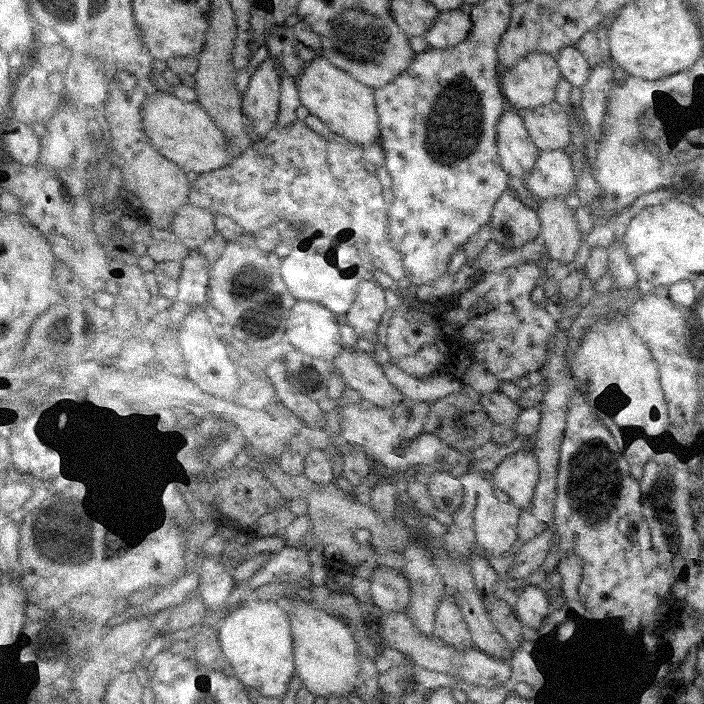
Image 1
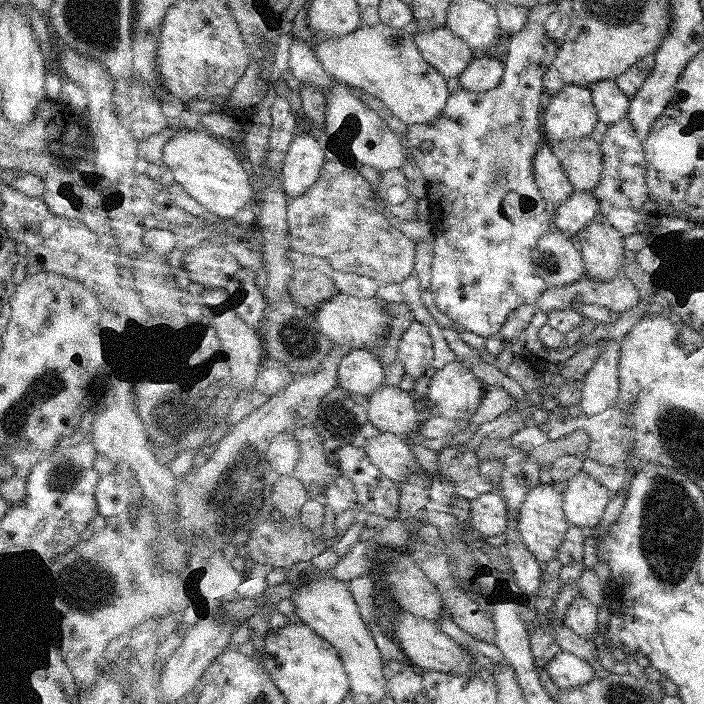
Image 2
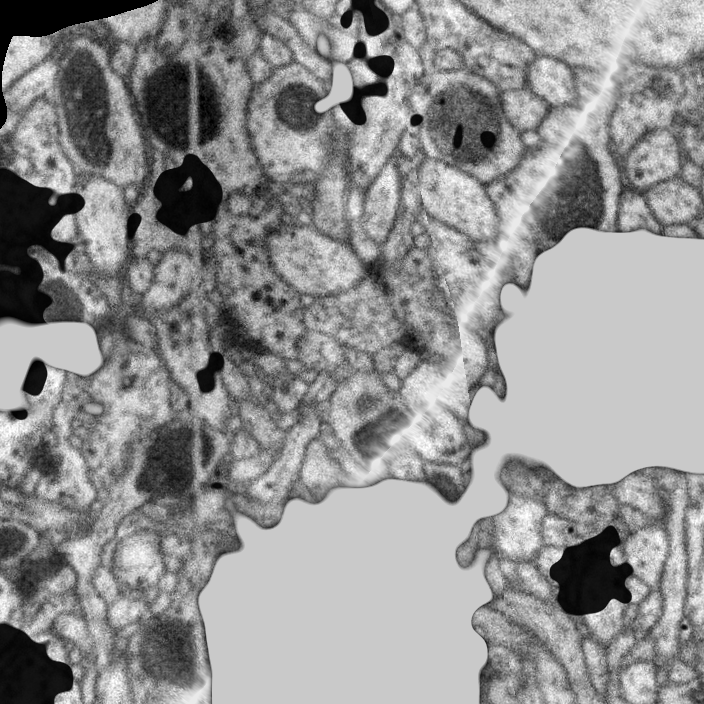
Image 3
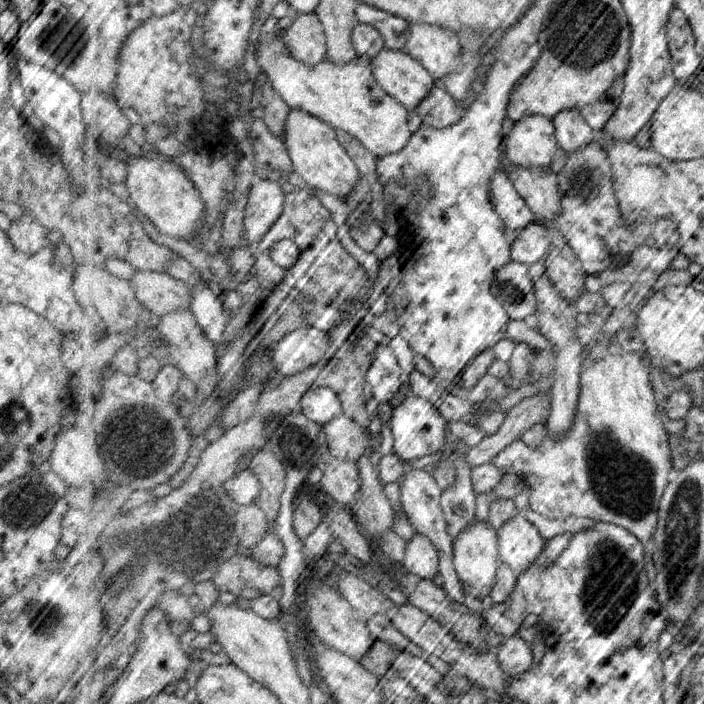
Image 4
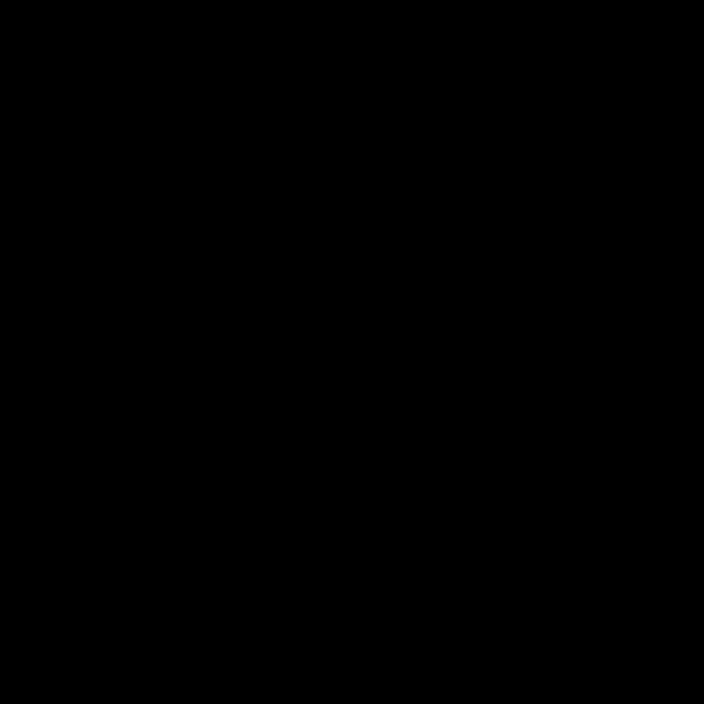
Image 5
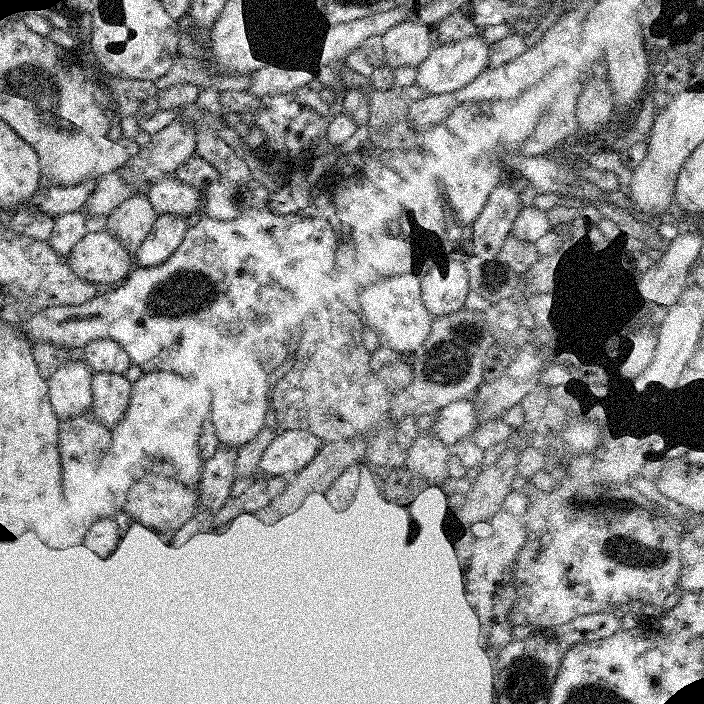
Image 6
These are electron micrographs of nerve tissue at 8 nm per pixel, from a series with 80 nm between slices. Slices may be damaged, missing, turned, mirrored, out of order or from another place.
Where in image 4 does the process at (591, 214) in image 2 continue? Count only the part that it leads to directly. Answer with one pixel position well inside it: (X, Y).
(532, 244)

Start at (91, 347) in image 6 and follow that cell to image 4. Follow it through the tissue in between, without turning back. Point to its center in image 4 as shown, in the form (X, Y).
(440, 111)

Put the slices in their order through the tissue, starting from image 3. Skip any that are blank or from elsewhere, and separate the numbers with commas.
3, 1, 6, 2, 4

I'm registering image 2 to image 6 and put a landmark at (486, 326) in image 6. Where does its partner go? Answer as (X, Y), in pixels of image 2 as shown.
(307, 390)

